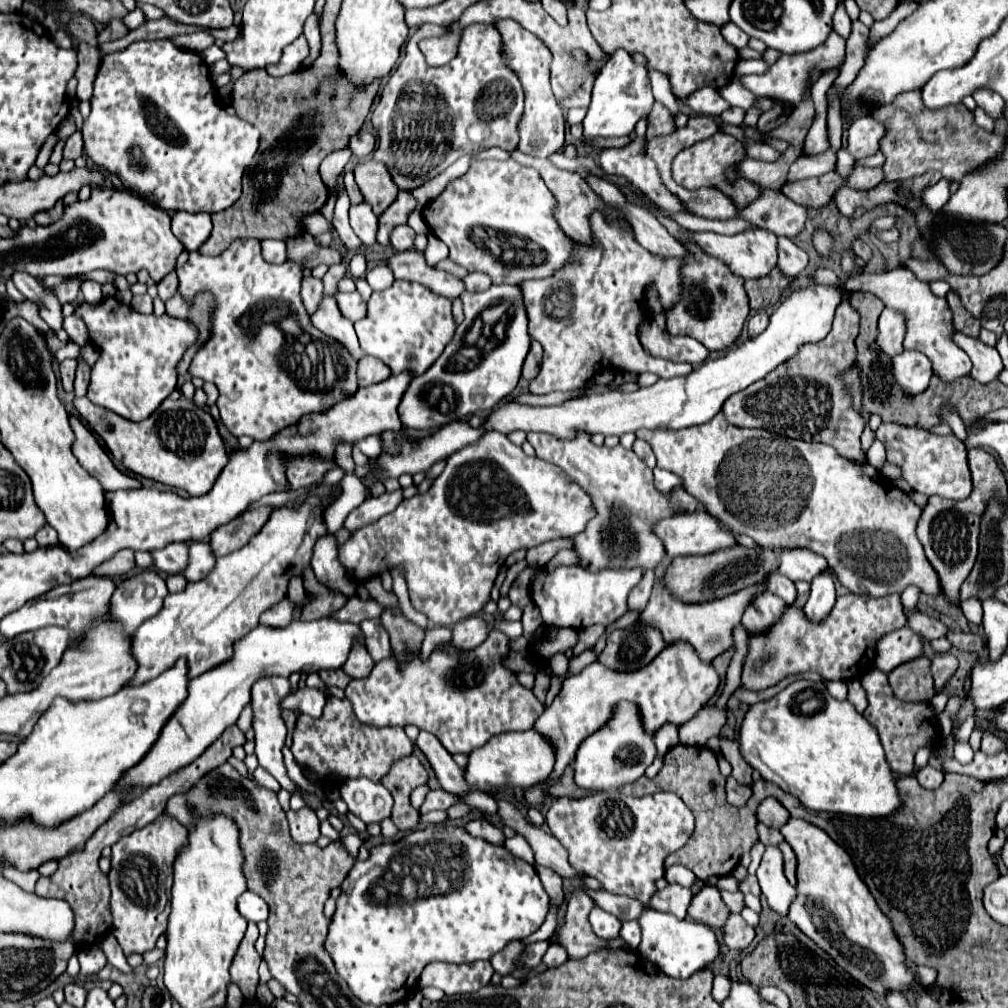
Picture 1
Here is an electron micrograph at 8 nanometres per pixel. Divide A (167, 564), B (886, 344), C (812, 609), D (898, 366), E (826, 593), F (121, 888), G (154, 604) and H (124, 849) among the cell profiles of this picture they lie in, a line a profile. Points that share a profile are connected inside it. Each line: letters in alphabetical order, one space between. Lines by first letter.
A
B
C E
D
F H
G

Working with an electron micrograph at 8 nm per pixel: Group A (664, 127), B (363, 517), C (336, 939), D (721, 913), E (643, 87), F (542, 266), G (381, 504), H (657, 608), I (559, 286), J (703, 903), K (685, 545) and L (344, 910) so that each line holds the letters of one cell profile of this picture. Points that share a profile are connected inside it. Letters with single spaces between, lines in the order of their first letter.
A
B G
C L
D J
E
F
H
I
K

